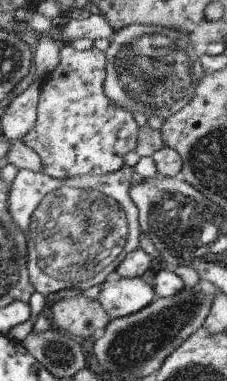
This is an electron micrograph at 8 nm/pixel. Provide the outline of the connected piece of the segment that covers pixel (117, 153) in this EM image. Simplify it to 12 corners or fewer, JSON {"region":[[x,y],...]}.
{"region":[[61,46],[22,139],[57,179],[109,175],[139,141],[106,52]]}

